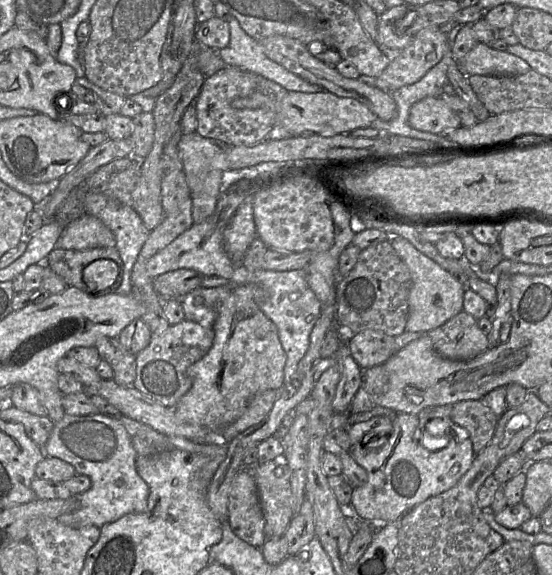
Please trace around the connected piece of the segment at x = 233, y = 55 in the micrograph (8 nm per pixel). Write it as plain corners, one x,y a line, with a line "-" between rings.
226,16
222,19
226,20
230,27
229,44
218,50
220,58
226,65
235,66
274,81
286,91
305,93
325,91
322,87
302,79
271,60
266,55
262,44
250,37
234,17

